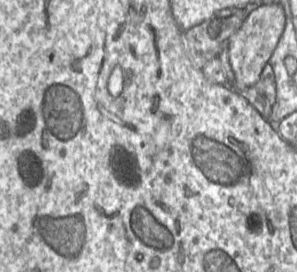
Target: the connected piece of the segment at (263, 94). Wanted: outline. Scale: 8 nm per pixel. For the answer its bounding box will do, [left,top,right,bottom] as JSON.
[236,65,277,118]

